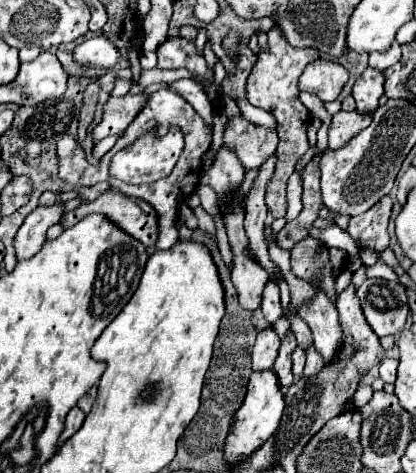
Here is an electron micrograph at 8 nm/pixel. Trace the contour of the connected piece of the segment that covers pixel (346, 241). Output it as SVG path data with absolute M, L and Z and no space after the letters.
M337 225L328 227L324 230L319 228L312 228L309 231L310 236L325 242L328 248L336 247L344 250L350 255L346 269L351 273L357 271L362 265L359 256L359 247L348 232L343 231Z

